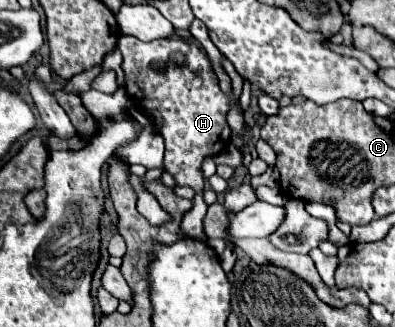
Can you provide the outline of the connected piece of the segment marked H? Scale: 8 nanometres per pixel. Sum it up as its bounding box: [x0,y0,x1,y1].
[118,37,244,243]

